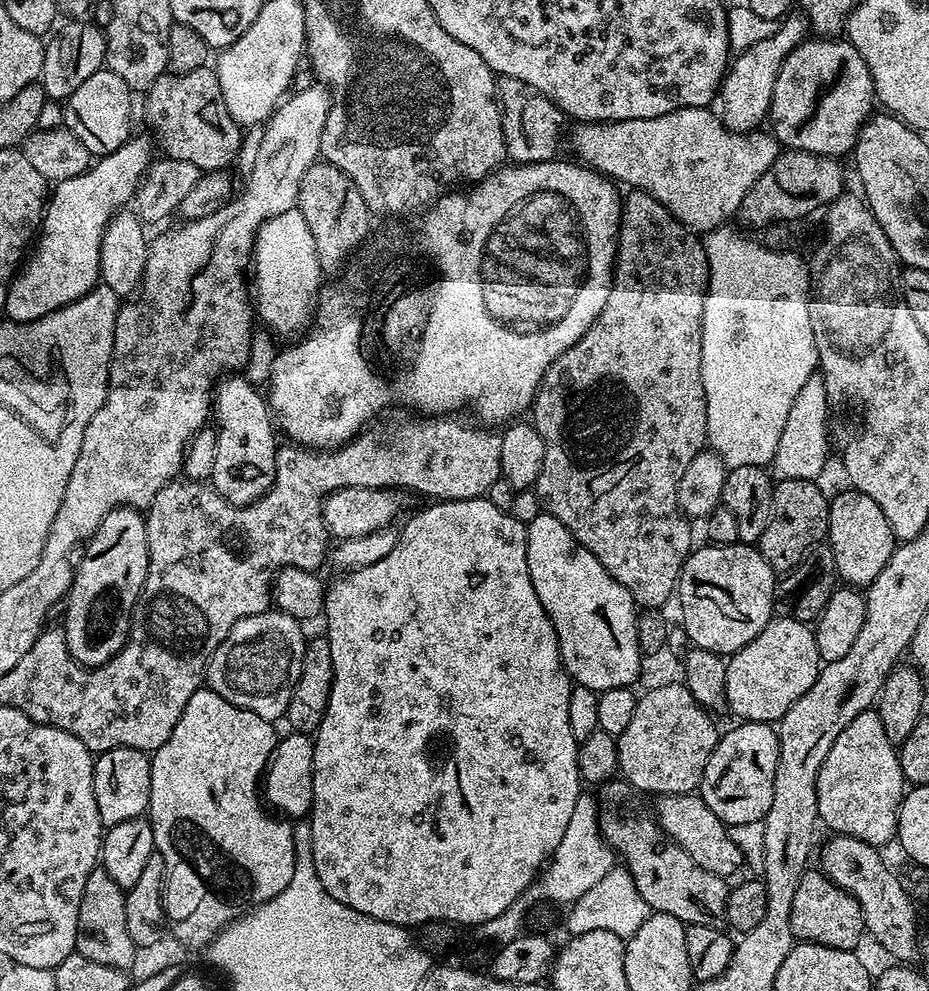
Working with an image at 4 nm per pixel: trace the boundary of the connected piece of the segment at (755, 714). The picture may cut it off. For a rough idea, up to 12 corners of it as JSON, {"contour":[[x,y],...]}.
{"contour":[[776,616],[727,661],[728,712],[778,722],[814,686],[815,631]]}

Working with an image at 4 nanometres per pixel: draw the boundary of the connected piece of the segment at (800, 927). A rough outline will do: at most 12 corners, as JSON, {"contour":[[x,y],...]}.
{"contour":[[820,870],[794,890],[797,941],[853,951],[863,912]]}

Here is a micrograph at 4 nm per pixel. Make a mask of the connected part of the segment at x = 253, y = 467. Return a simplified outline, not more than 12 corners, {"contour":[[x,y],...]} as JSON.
{"contour":[[246,377],[215,385],[210,483],[253,504],[276,477],[278,432]]}

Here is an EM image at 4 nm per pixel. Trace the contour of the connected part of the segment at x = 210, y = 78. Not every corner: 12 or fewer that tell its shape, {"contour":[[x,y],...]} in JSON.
{"contour":[[211,67],[143,100],[167,159],[231,169],[242,128]]}

